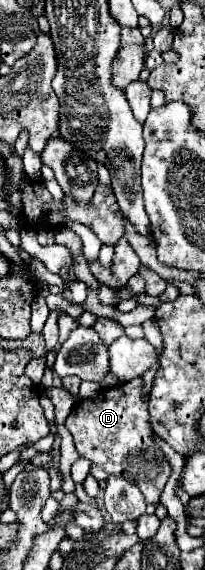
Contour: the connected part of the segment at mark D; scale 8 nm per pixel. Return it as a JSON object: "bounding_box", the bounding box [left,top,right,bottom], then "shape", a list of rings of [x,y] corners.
{"bounding_box":[65,380,171,504],"shape":[[[129,380],[115,388],[101,390],[93,400],[79,400],[65,420],[67,430],[73,434],[79,456],[91,460],[91,476],[105,480],[111,474],[119,474],[137,484],[149,504],[157,504],[163,486],[171,474],[171,466],[163,452],[151,440],[149,412],[141,394],[141,380]]]}

